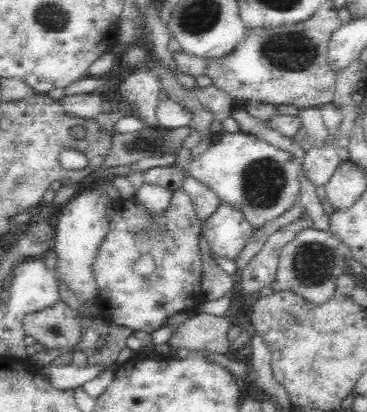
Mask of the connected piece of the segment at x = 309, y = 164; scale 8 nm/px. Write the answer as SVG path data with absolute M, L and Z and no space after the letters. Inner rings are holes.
M331 143L331 145L323 145L323 147L313 147L306 152L304 171L306 177L315 185L324 186L341 165L338 147L338 144Z

